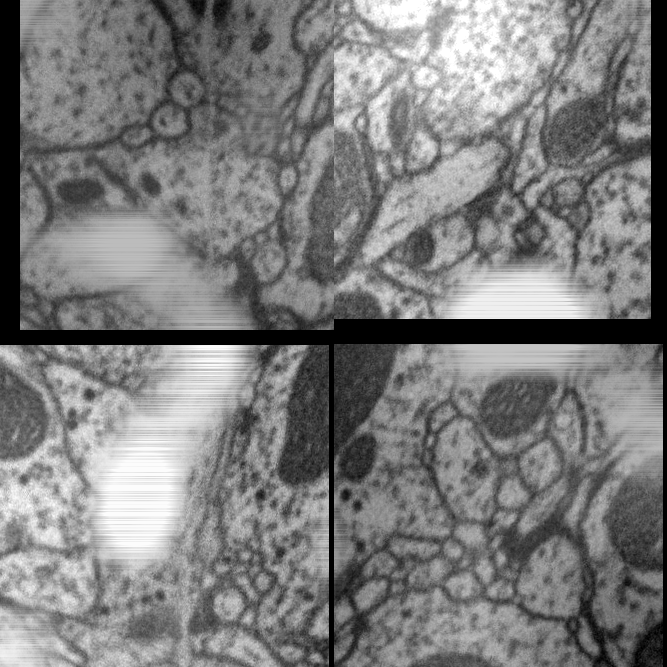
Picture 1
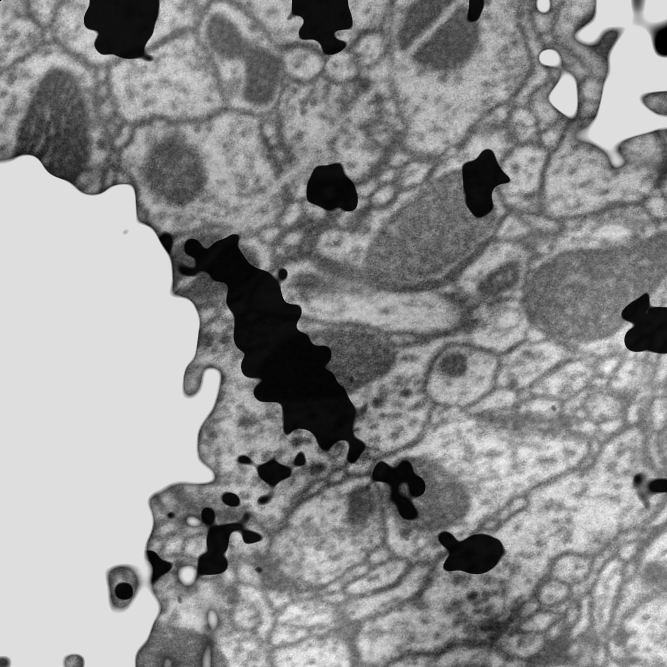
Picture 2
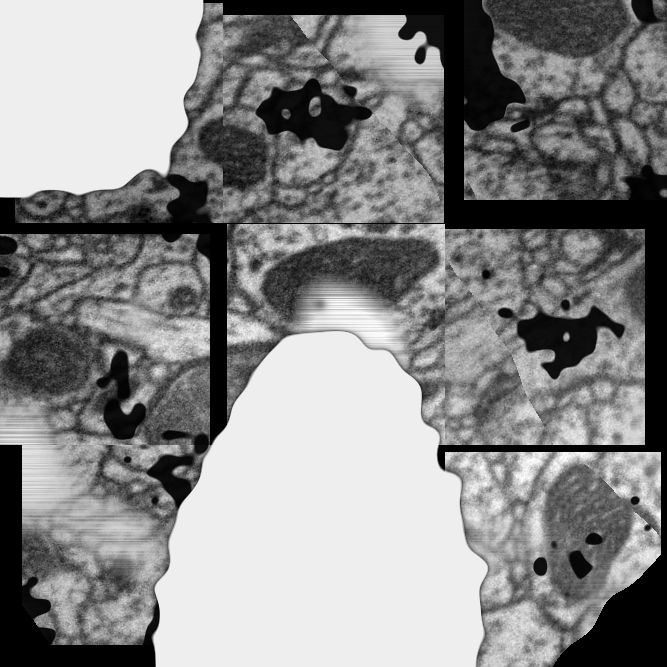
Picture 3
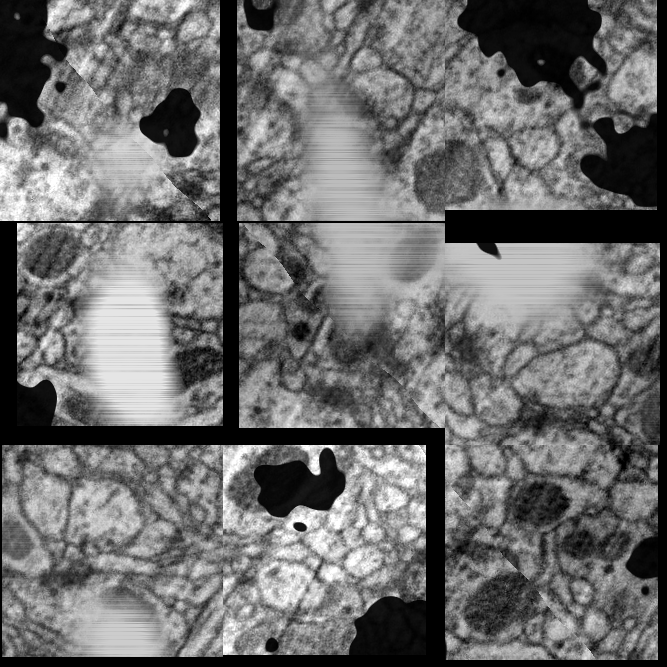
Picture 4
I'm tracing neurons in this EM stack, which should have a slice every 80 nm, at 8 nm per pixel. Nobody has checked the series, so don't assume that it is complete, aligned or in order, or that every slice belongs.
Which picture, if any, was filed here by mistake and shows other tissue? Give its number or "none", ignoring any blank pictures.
4

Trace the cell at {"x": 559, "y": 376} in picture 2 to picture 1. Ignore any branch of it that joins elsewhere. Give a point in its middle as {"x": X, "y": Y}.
{"x": 533, "y": 161}

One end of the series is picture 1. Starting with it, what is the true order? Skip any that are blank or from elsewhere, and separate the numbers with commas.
1, 3, 2

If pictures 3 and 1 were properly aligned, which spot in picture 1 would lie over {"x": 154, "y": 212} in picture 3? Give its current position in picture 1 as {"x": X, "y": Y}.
{"x": 516, "y": 262}

